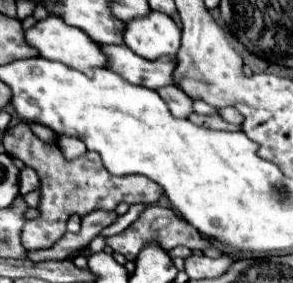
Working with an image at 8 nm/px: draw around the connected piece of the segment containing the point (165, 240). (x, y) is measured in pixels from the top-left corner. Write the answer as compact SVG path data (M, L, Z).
M149 205L149 207L141 213L141 217L139 217L135 223L131 223L123 233L113 235L113 237L107 237L107 245L109 245L115 253L125 255L127 261L135 261L137 255L139 255L139 251L141 251L143 247L151 245L151 243L159 245L163 251L171 251L171 249L177 247L177 245L185 245L185 247L189 247L189 249L193 249L193 251L197 251L197 249L203 251L203 249L207 249L207 247L213 245L211 239L199 235L199 231L195 231L195 227L191 227L191 225L189 225L183 217L179 217L173 209L165 209L165 207L159 207L159 205Z

